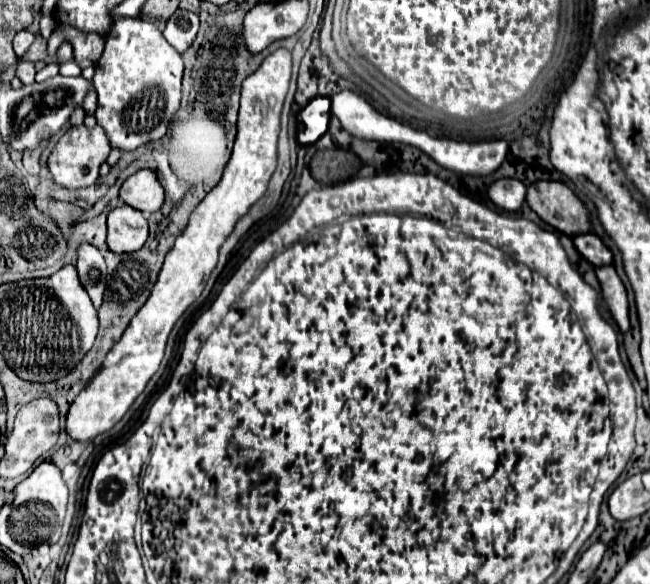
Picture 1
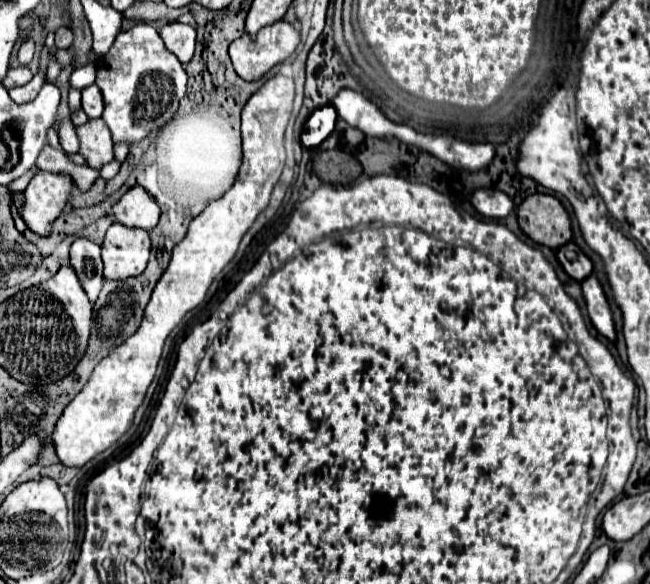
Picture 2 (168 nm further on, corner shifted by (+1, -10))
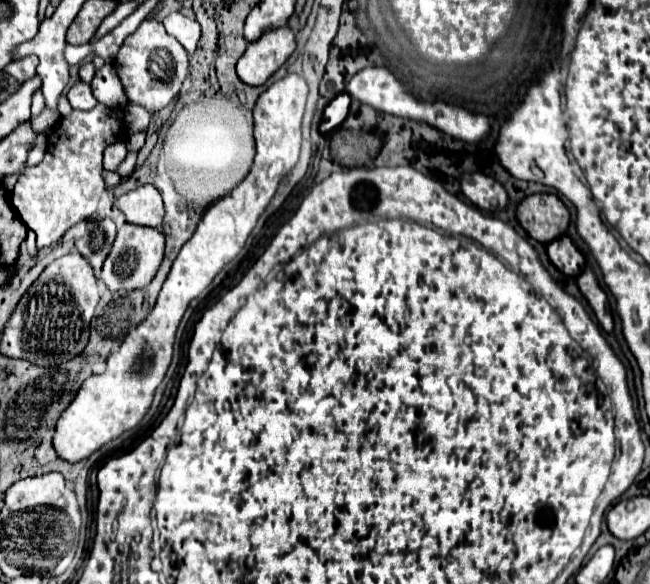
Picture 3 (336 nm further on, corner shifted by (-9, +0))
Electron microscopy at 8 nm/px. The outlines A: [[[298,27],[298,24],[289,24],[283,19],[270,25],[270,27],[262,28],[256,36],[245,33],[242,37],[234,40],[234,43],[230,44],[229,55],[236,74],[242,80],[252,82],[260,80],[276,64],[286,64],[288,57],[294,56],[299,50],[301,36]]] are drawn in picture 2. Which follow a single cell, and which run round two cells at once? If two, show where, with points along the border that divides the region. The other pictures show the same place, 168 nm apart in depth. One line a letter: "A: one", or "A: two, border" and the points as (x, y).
A: one

